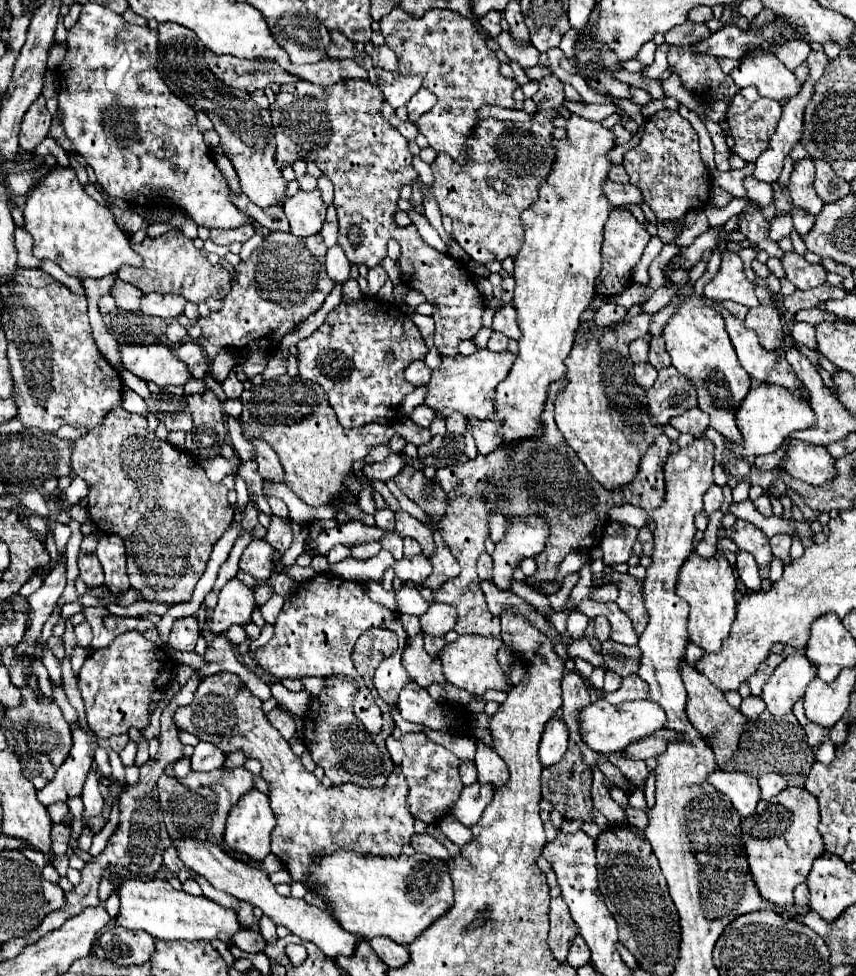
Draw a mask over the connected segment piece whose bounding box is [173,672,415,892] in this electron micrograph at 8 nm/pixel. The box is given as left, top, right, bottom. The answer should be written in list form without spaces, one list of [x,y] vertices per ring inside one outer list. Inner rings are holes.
[[[219,672],[201,680],[193,704],[179,708],[173,720],[179,728],[199,736],[199,740],[219,746],[225,756],[235,750],[243,750],[247,758],[261,760],[261,776],[271,788],[269,798],[277,818],[271,848],[289,870],[291,878],[305,884],[313,892],[323,892],[321,886],[309,880],[309,868],[321,854],[333,854],[333,850],[354,850],[383,856],[401,854],[405,842],[415,834],[413,816],[405,804],[407,782],[401,770],[395,768],[385,788],[379,790],[357,784],[325,788],[315,774],[309,774],[303,768],[301,758],[293,754],[289,742],[283,740],[283,736],[279,736],[279,732],[269,724],[261,704],[263,702],[255,698],[237,676]]]

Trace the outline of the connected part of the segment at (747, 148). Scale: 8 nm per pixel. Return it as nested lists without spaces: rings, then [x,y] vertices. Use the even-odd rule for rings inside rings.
[[[753,86],[743,88],[731,102],[729,114],[727,114],[727,122],[731,128],[731,136],[735,140],[733,150],[745,160],[745,162],[755,162],[757,156],[761,156],[761,152],[765,152],[765,148],[769,148],[769,140],[777,128],[777,122],[781,118],[781,104],[769,98],[763,98],[757,94],[757,90]],[[743,102],[751,102],[751,106],[743,112]]]

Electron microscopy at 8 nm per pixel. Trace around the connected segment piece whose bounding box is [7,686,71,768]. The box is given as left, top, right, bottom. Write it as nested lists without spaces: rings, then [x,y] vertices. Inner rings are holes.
[[[27,686],[23,688],[21,694],[23,694],[21,706],[19,708],[9,708],[7,716],[13,720],[13,726],[25,736],[29,748],[35,750],[35,752],[47,754],[51,758],[53,766],[59,768],[65,762],[65,758],[69,756],[69,750],[71,750],[71,728],[69,728],[69,724],[65,722],[59,706],[53,700],[43,698],[39,702],[35,692],[31,688],[27,688]]]

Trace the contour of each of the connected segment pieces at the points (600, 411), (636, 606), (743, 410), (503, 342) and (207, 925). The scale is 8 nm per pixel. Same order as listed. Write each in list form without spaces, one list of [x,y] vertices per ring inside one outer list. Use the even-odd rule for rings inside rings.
[[[651,314],[635,316],[629,326],[605,328],[601,338],[583,336],[583,328],[593,330],[597,326],[581,322],[573,350],[565,360],[569,384],[555,398],[555,422],[589,474],[605,490],[619,490],[633,482],[641,456],[665,428],[663,424],[653,424],[653,416],[645,412],[645,388],[633,380],[633,362],[627,352],[627,344],[641,338],[649,330],[651,320]]]
[[[611,572],[609,580],[619,586],[617,606],[633,620],[635,632],[641,634],[645,630],[645,624],[649,622],[649,614],[645,612],[645,600],[643,600],[641,584],[631,582],[629,576],[625,578],[625,574],[619,574],[619,572]]]
[[[759,384],[749,390],[749,394],[745,396],[745,400],[741,402],[741,406],[737,410],[737,426],[745,438],[745,444],[737,446],[733,442],[729,442],[729,446],[731,446],[733,454],[741,456],[741,458],[769,454],[769,452],[775,452],[791,432],[809,428],[815,420],[817,418],[811,412],[809,402],[801,396],[799,390],[787,392],[787,388],[781,388],[777,384]]]
[[[493,332],[487,348],[493,352],[503,352],[503,350],[507,350],[507,344],[509,344],[509,338],[503,332]]]
[[[161,878],[153,880],[125,880],[119,886],[121,910],[117,924],[129,930],[143,930],[159,940],[213,940],[221,932],[227,934],[229,944],[233,936],[245,926],[233,908],[223,908],[207,896],[193,896],[183,890],[175,890],[169,882]]]

